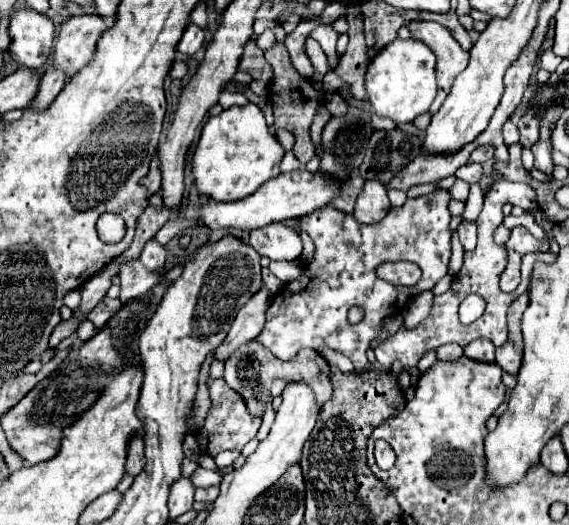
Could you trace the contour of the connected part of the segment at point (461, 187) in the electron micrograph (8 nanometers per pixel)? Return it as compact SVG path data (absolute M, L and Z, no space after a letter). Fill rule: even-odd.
M455 181L453 187L449 189L449 195L451 199L457 199L457 201L467 201L467 195L469 195L469 185L465 181Z

